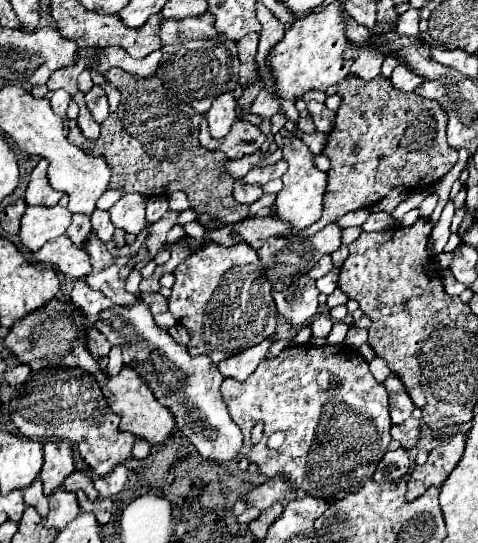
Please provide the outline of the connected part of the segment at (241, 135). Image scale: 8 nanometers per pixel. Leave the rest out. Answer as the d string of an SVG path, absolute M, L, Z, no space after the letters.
M202 119L200 123L200 143L202 147L214 151L222 151L226 153L228 159L238 159L246 153L254 153L260 149L260 145L266 141L266 135L254 127L250 121L242 121L238 119L236 123L233 124L230 133L222 139L214 139L210 137L210 131L206 127L206 119Z

